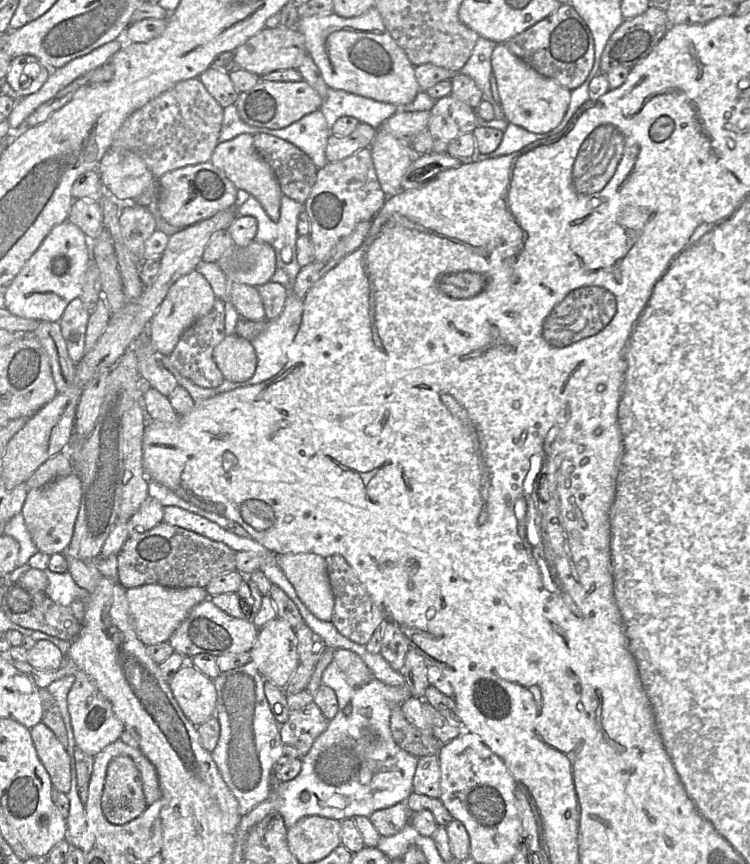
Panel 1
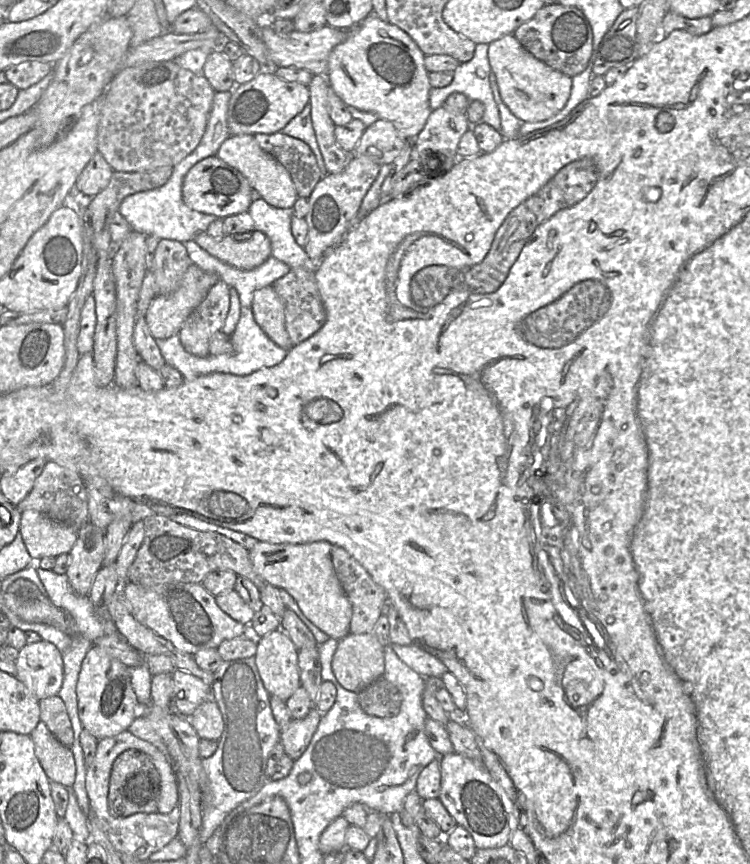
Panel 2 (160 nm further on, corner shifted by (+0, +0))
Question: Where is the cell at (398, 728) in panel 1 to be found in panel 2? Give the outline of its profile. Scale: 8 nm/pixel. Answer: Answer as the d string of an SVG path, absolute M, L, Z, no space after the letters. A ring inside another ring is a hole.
M380 677L358 693L358 700L366 714L391 718L399 713L402 698L396 686Z

